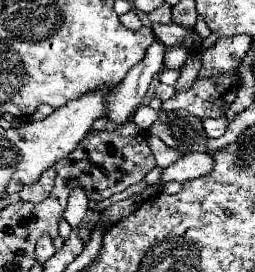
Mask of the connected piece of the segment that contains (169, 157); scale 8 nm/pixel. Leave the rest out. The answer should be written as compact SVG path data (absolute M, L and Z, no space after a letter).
M149 135L147 141L149 141L149 147L151 147L151 151L153 151L155 159L157 159L157 167L161 167L161 169L173 165L175 161L179 161L179 159L183 157L181 151L167 147L167 145L165 145L163 141L159 141L159 137L155 137L155 135Z

